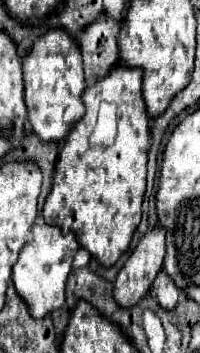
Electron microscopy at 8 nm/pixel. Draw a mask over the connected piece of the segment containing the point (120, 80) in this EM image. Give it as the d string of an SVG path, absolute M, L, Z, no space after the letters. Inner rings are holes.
M118 64L82 94L86 114L70 128L56 162L52 192L44 204L46 224L74 232L76 240L104 266L112 266L128 248L142 216L146 190L146 154L150 148L150 118L142 98L142 70ZM100 102L116 104L118 136L106 150L88 148Z

